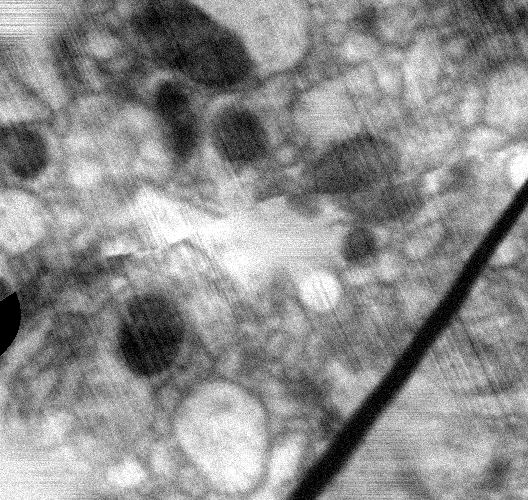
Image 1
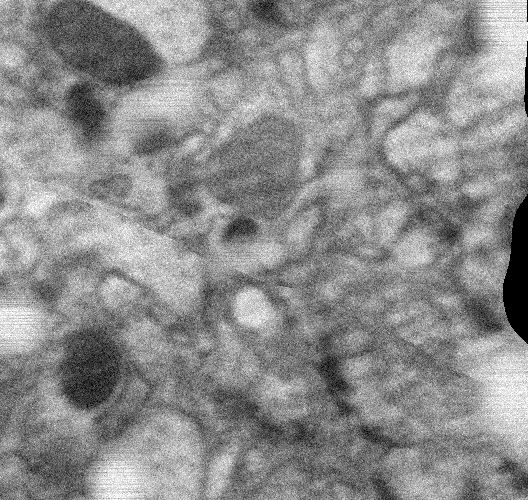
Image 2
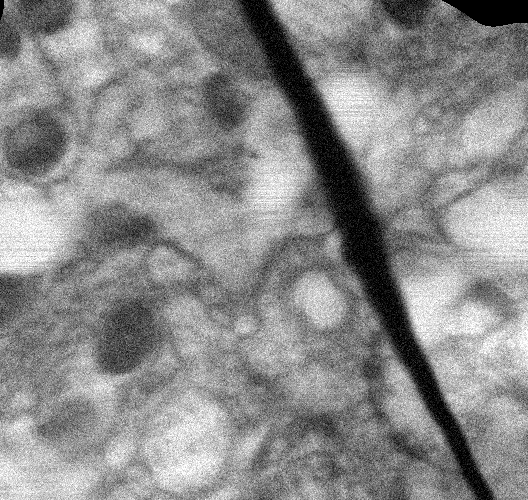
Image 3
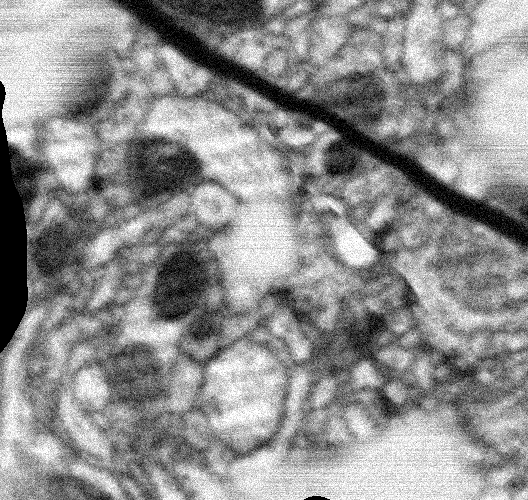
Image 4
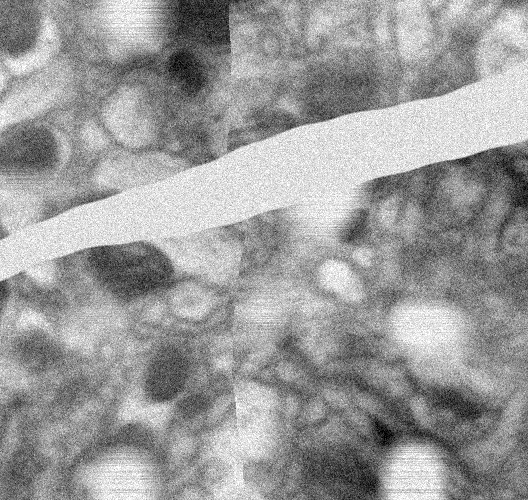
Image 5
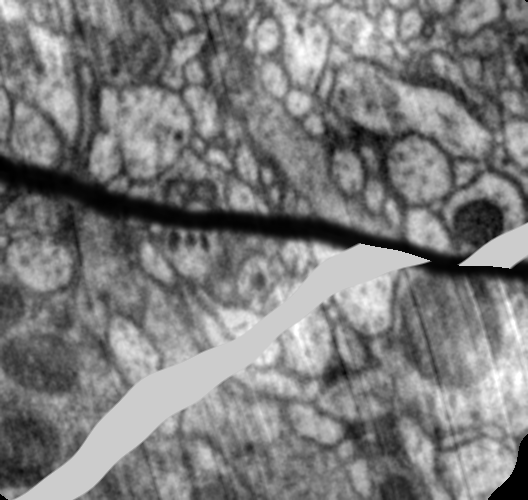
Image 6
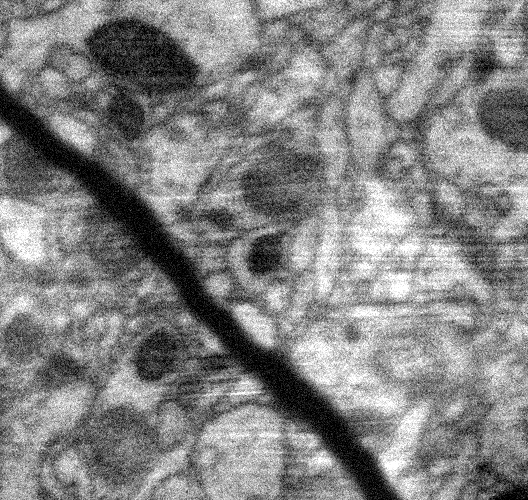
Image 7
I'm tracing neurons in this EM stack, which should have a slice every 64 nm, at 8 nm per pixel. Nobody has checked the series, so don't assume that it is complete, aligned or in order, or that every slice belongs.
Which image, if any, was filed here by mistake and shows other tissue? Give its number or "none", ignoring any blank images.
6

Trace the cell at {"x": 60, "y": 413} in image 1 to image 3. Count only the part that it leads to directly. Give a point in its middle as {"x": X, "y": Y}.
{"x": 22, "y": 436}

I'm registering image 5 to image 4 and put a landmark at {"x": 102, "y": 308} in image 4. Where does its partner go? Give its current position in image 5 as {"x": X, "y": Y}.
{"x": 89, "y": 399}

